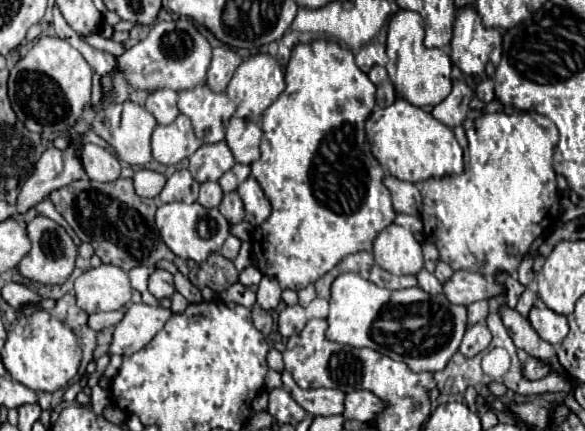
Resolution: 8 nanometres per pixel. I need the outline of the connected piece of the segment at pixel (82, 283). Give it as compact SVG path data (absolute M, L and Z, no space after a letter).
M101 263L97 269L89 269L75 279L75 295L77 295L77 307L81 307L85 313L123 309L131 301L129 277L121 267Z

